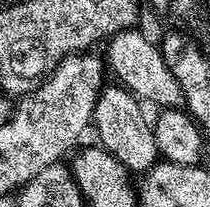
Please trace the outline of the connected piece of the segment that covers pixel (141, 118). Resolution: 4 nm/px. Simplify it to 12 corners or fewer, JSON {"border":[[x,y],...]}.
{"border":[[117,83],[92,117],[103,149],[133,173],[159,159],[142,102]]}

